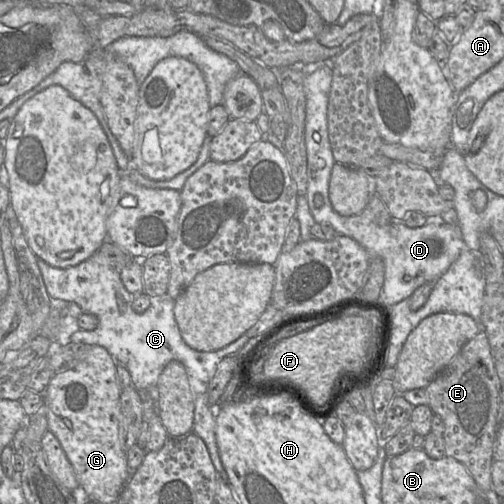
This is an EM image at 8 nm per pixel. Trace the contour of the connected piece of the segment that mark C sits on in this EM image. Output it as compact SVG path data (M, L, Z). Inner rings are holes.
M96 252L88 260L73 267L55 268L40 259L37 259L37 265L47 292L53 300L76 303L82 312L91 313L99 319L96 329L78 330L71 336L71 341L106 348L118 364L127 368L136 390L155 389L159 376L170 361L177 360L184 365L194 400L192 432L205 442L218 477L227 481L216 442L216 406L209 403L208 389L219 362L227 356L237 354L247 343L241 342L245 337L216 351L202 352L192 349L184 342L175 320L175 299L167 293L154 296L150 298L150 307L144 313L134 312L133 294L126 290L119 272L111 267L100 253Z

